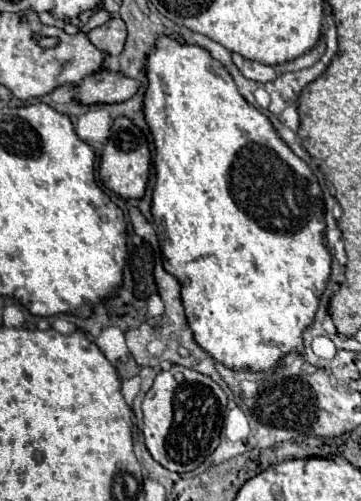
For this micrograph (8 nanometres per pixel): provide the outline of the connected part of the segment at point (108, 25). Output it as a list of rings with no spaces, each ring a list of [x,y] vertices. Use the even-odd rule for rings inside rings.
[[[111,18],[103,26],[93,28],[89,32],[89,38],[97,48],[107,52],[109,56],[121,54],[125,44],[125,22],[121,18]]]

